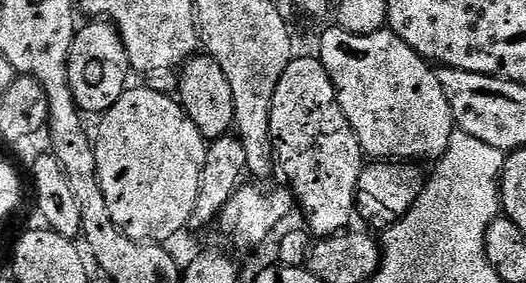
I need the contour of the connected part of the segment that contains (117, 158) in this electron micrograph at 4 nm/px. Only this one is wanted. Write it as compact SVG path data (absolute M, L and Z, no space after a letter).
M129 88L103 114L100 125L100 138L94 141L96 151L96 170L110 211L110 219L132 241L145 243L168 243L168 240L181 228L187 226L188 220L198 199L200 172L208 158L208 145L204 136L194 127L194 123L184 114L179 100L167 97L156 89Z

